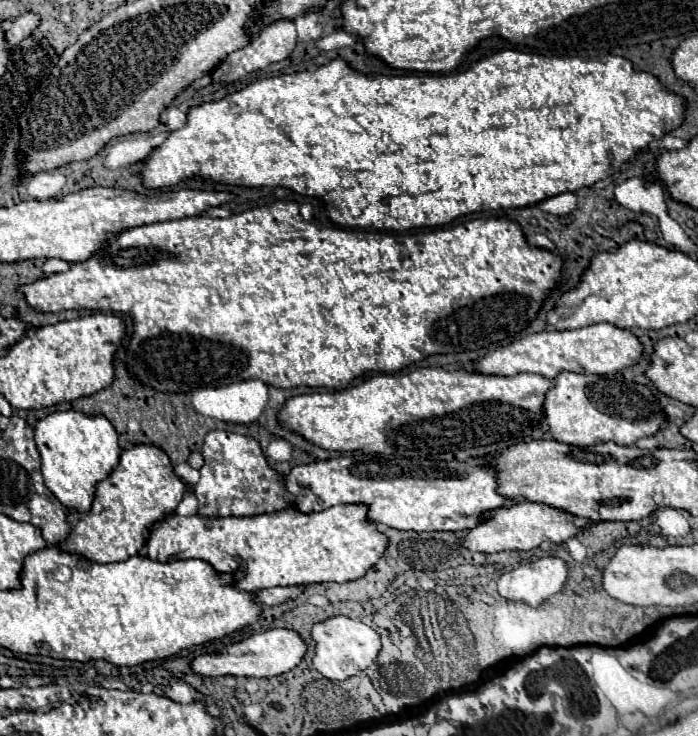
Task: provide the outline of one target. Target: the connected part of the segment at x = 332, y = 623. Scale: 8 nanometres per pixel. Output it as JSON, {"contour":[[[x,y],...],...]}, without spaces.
{"contour":[[[333,615],[325,621],[315,623],[311,629],[311,637],[315,641],[313,667],[331,681],[343,681],[355,675],[357,671],[367,669],[381,649],[379,635],[371,627],[367,627],[359,619],[349,619],[345,615]]]}

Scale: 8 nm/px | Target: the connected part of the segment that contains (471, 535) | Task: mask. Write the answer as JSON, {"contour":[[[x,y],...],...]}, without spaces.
{"contour":[[[517,501],[509,507],[499,507],[493,511],[487,511],[481,515],[477,527],[469,529],[459,541],[467,551],[479,551],[479,553],[497,553],[497,551],[521,551],[521,549],[535,549],[539,547],[541,541],[549,543],[561,543],[573,537],[579,531],[579,523],[573,515],[545,507],[541,503],[531,503],[531,501]]]}

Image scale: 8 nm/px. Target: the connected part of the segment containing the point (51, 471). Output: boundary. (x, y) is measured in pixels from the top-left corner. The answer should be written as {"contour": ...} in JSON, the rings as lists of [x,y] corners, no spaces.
{"contour":[[[55,411],[55,413],[49,413],[45,419],[37,421],[35,443],[37,443],[37,449],[41,453],[41,473],[45,477],[47,489],[65,507],[73,507],[79,513],[89,511],[97,481],[105,479],[115,469],[115,465],[119,463],[119,453],[121,451],[119,451],[119,445],[117,445],[117,431],[111,425],[111,421],[103,415],[93,415],[91,417],[91,415],[85,415],[81,411]]]}

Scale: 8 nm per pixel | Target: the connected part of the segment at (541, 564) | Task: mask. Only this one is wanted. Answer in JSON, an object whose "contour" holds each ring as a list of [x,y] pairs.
{"contour":[[[543,557],[513,567],[499,577],[499,593],[509,601],[523,601],[531,607],[561,591],[567,581],[567,563],[559,557]]]}

